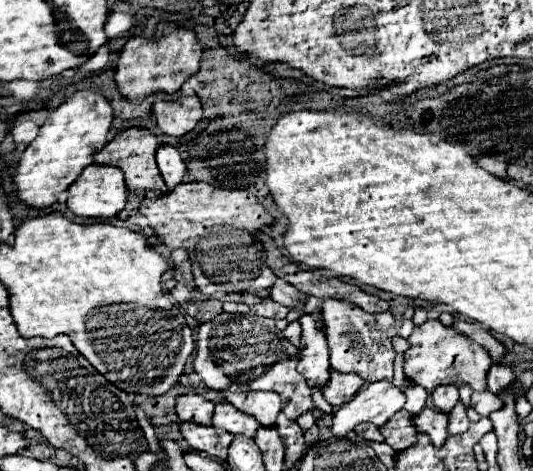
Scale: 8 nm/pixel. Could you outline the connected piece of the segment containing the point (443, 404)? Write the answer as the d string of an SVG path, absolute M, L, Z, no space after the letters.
M437 386L431 392L431 400L441 412L451 412L453 404L459 400L459 392L455 386Z

